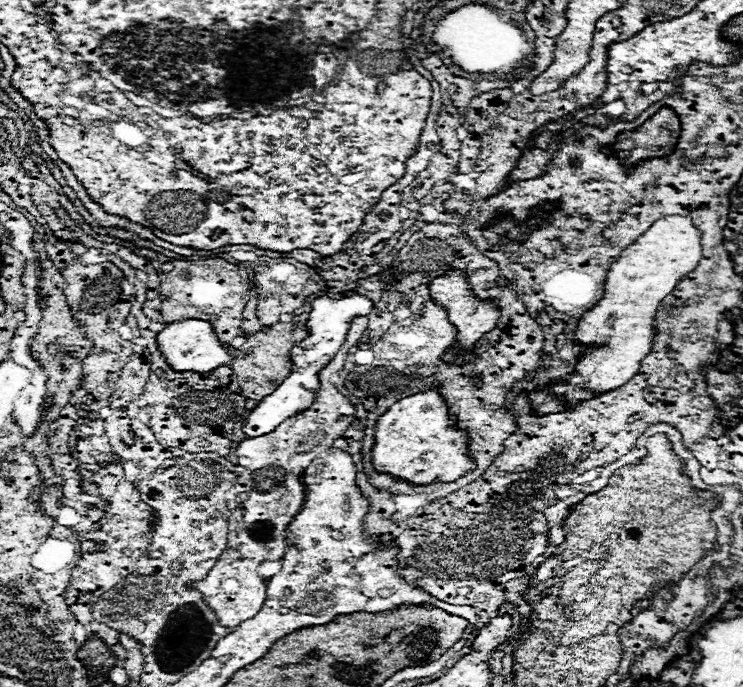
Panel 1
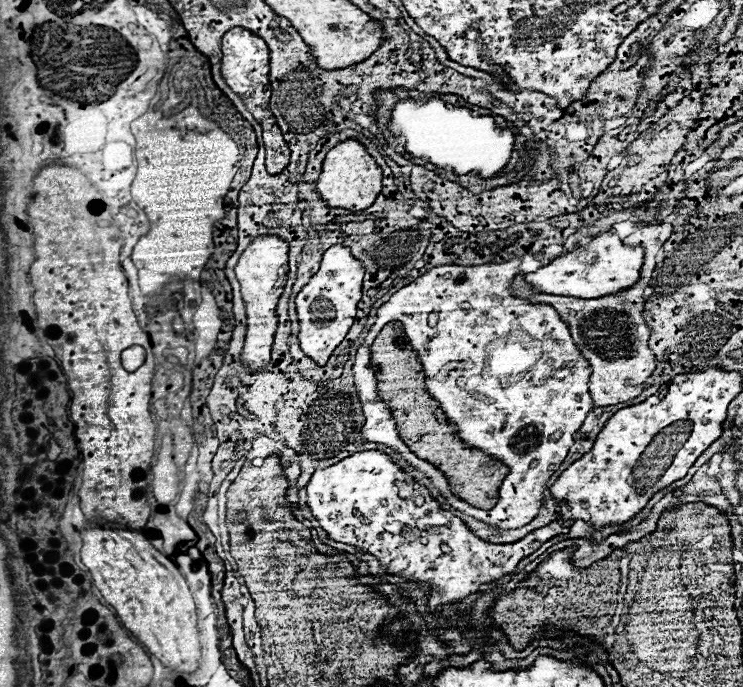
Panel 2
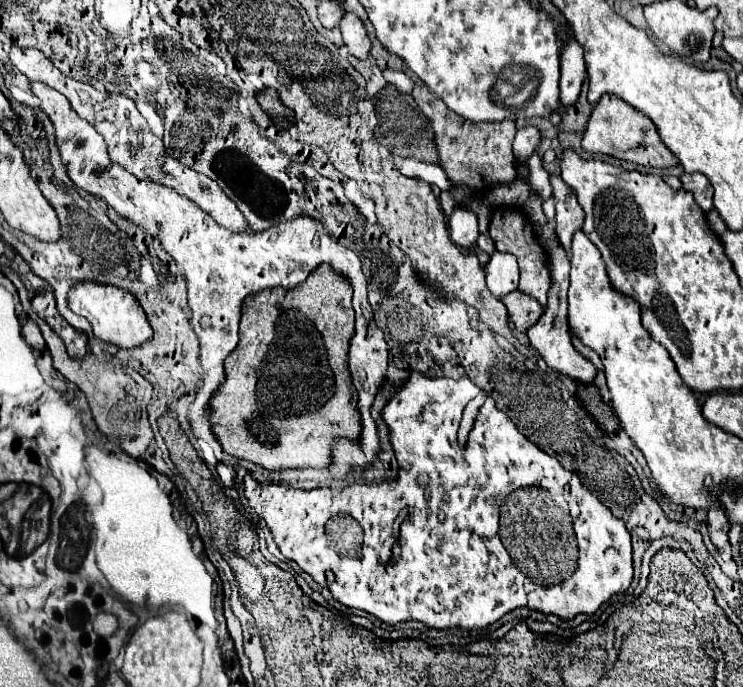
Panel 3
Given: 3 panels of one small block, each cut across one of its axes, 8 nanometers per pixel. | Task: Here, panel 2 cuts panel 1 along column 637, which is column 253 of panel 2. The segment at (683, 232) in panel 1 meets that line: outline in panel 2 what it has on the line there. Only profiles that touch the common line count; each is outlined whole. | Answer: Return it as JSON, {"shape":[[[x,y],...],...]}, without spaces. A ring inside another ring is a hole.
{"shape":[[[260,236],[244,250],[240,262],[236,266],[236,278],[242,286],[242,298],[246,302],[246,316],[248,316],[248,330],[240,360],[244,368],[252,374],[266,368],[270,364],[270,346],[276,332],[276,304],[286,284],[286,268],[288,264],[288,244],[276,236]]]}

